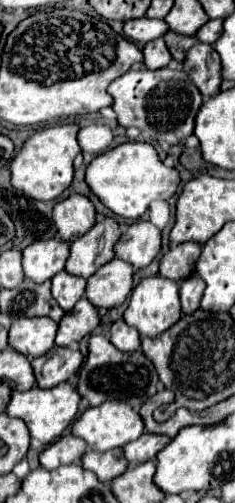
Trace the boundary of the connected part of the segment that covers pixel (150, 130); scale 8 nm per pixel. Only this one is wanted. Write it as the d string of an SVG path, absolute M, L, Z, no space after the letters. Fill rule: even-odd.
M172 68L128 70L108 86L108 92L114 98L112 108L120 126L136 126L144 136L168 144L184 144L184 138L194 132L196 112L202 106L202 94L188 74Z

